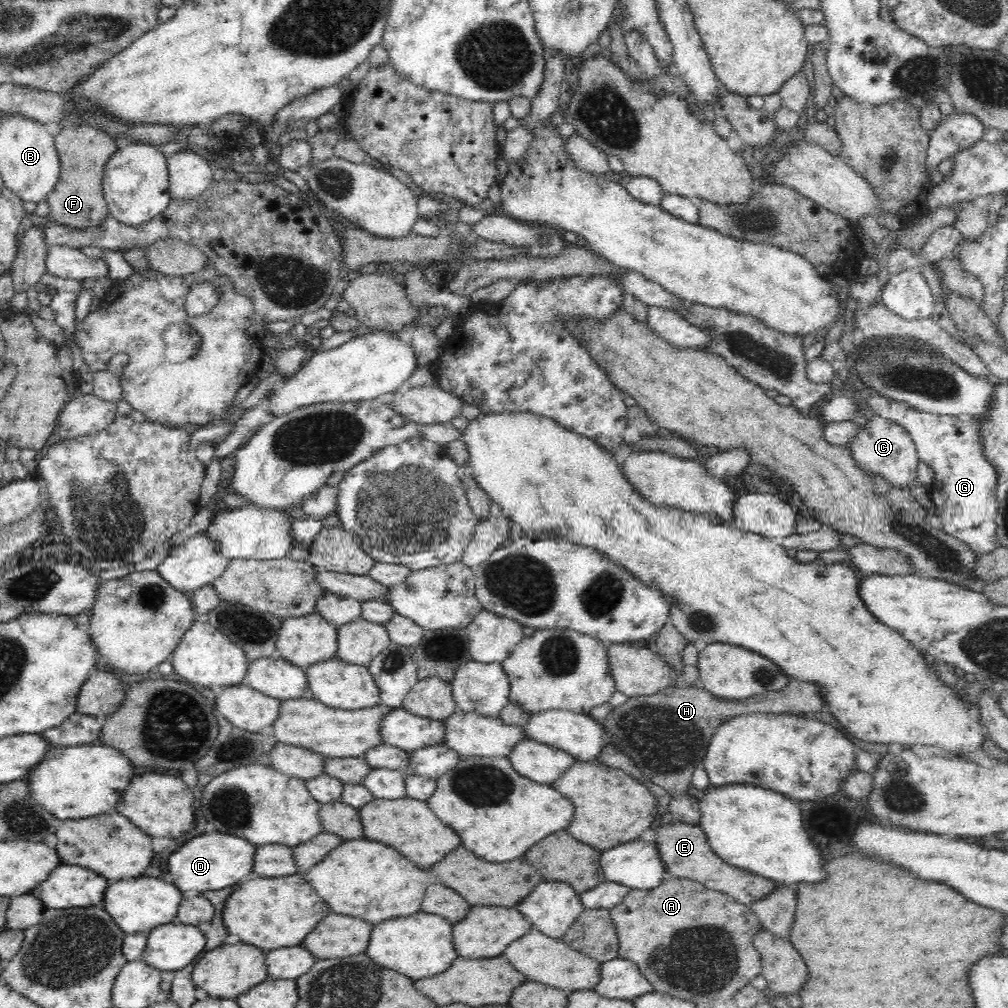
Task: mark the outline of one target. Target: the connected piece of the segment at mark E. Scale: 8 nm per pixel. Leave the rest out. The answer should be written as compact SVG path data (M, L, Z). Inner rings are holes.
M675 822L667 826L662 825L661 828L656 830L656 833L657 838L655 840L661 851L661 857L665 865L668 866L668 874L670 876L692 878L706 885L710 890L729 894L736 898L738 902L746 903L747 905L751 905L756 901L762 901L782 888L782 885L766 877L728 864L721 856L714 852L705 830L700 825Z

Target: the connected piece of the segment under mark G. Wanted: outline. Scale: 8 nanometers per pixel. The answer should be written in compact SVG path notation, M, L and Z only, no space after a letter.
M876 394L871 395L866 403L870 415L892 418L905 426L917 445L919 461L934 469L936 478L930 498L944 526L943 532L959 538L976 555L994 550L997 547L994 536L1001 472L990 463L982 421L974 417L940 416L916 411L906 404Z

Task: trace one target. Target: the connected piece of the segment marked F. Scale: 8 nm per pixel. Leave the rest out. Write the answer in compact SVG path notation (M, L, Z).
M65 124L55 136L55 145L61 160L61 177L49 194L50 216L70 229L98 228L110 216L103 191L105 168L117 151L114 139L106 130L86 124Z

